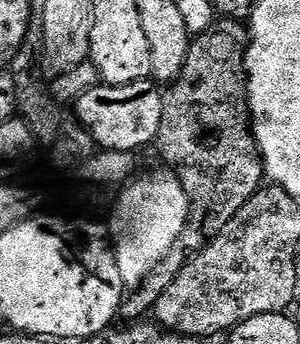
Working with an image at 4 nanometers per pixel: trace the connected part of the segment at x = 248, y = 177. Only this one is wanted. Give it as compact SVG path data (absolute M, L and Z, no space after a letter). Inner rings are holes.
M221 19L205 33L192 38L187 55L187 63L180 77L164 90L163 123L157 132L156 148L161 148L161 157L166 166L176 173L183 191L189 200L189 221L173 244L173 249L151 271L149 278L132 290L124 298L120 316L129 323L136 323L157 308L157 300L171 287L173 279L190 260L194 253L201 252L210 241L214 241L235 219L235 215L256 195L266 180L265 165L261 162L261 152L253 137L249 115L249 95L245 75L245 52L249 49L249 31L240 20Z

